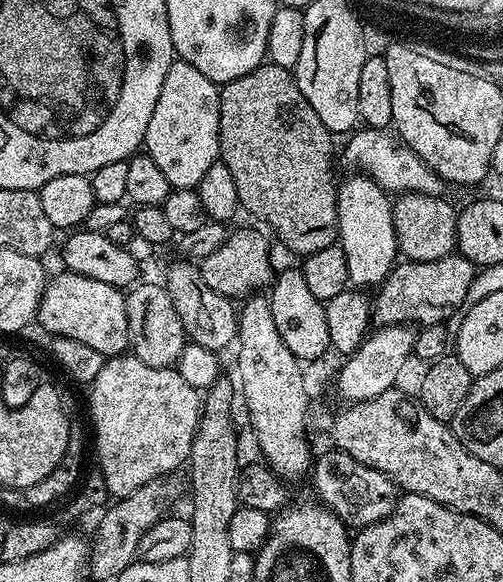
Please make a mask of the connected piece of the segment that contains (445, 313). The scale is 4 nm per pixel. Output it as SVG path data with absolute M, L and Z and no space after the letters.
M447 256L435 261L401 261L385 277L371 303L374 326L412 324L419 327L447 321L464 301L475 276L475 267L464 257Z

